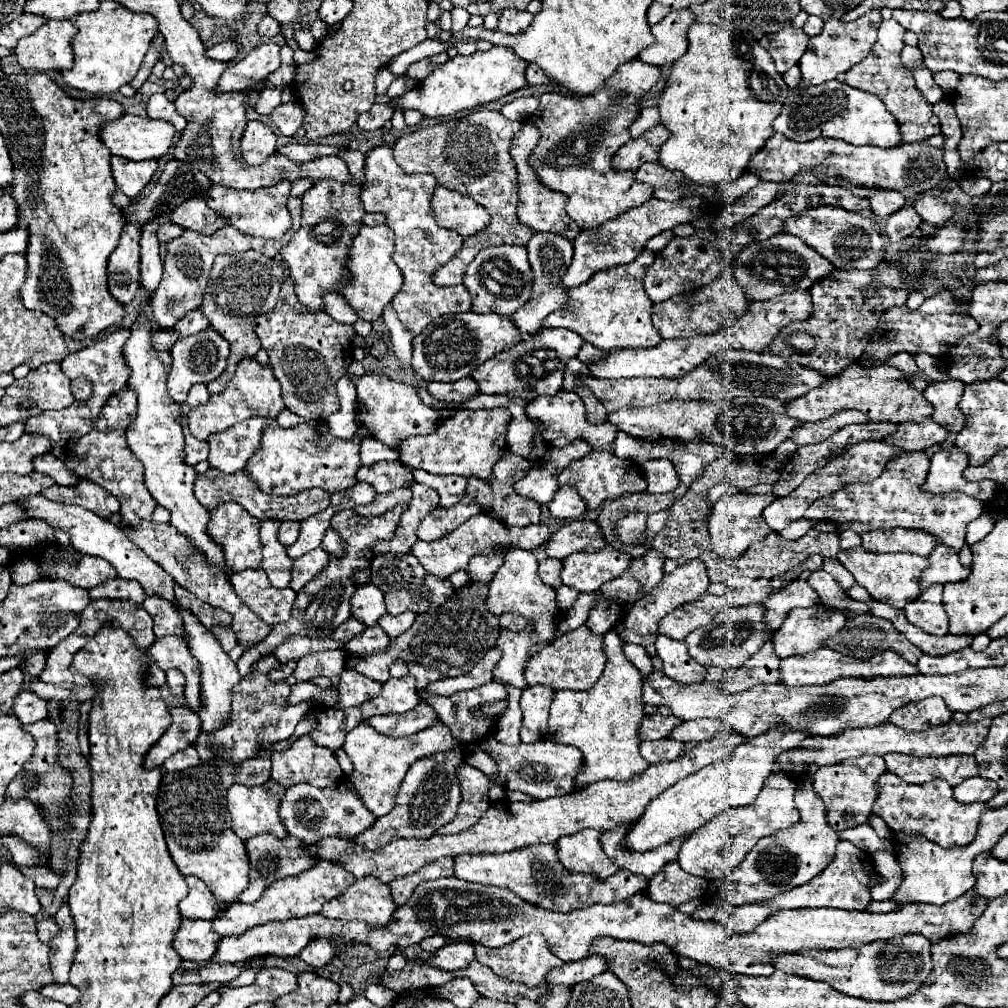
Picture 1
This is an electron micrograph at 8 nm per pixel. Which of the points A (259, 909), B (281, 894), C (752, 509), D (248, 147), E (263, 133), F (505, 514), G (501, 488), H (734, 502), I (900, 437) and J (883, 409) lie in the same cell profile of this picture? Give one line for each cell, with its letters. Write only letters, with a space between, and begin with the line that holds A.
A B
C H
D E
F G
I
J

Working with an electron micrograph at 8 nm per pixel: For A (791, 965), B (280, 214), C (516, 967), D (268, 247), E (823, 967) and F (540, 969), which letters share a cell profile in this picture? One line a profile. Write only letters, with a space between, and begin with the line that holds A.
A E
B
C F
D

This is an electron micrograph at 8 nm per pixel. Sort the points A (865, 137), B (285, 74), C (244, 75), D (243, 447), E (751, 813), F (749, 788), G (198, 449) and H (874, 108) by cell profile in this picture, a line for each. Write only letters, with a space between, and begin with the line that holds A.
A H
B
C
D
E
F
G

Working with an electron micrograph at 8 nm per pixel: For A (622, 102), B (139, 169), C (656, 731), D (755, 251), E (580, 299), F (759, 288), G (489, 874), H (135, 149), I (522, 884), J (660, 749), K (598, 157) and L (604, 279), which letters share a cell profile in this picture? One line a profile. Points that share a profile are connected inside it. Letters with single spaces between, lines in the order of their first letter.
A K
B
C
D F
E L
G I
H
J

